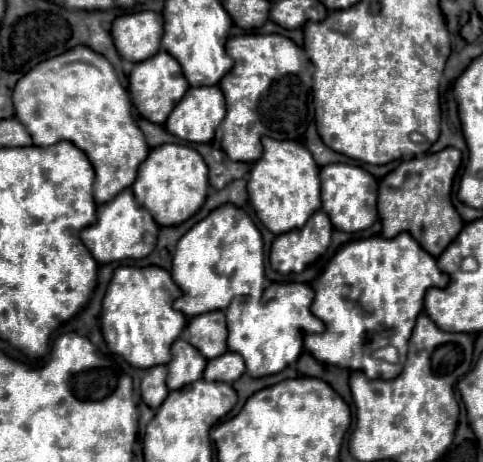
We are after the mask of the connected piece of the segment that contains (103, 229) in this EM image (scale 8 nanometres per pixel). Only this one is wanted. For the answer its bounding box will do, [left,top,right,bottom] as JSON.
[79,188,159,264]

